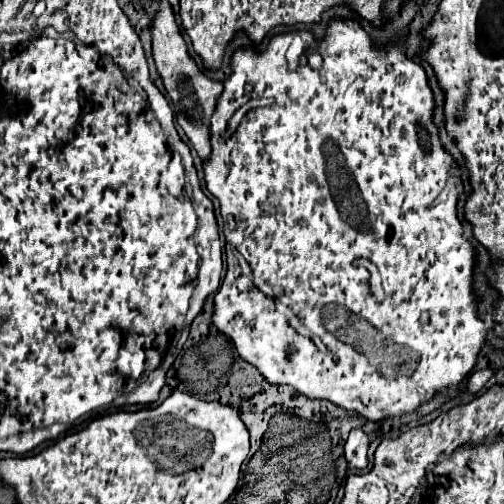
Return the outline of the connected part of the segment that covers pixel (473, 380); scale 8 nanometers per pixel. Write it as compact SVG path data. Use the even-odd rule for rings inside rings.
M488 369L488 371L476 371L476 373L472 373L470 377L468 377L468 391L470 393L476 393L476 391L480 391L484 385L486 385L486 381L490 379L494 375L494 371L492 369Z

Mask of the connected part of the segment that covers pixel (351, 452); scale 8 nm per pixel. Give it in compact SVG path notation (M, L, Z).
M352 429L344 445L344 457L348 465L352 469L366 469L368 465L366 451L368 451L368 435L362 429Z

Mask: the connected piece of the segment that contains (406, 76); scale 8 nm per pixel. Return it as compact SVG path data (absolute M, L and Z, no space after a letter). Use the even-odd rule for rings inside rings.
M334 17L334 19L330 19L324 37L314 37L312 31L292 31L292 33L274 35L268 41L266 49L262 49L262 51L256 47L242 47L242 49L234 51L230 57L232 73L224 81L224 91L218 97L216 111L214 111L212 121L210 121L212 153L210 153L210 159L204 159L206 189L220 201L220 213L224 219L224 237L226 237L226 257L228 257L226 277L222 279L222 283L214 295L212 325L234 343L238 355L244 361L248 361L250 365L254 365L268 383L290 385L300 395L304 395L308 399L330 401L346 411L356 411L366 421L386 421L386 419L402 417L406 413L414 413L424 401L430 401L434 395L446 393L448 389L458 387L472 373L472 369L478 361L480 349L488 337L488 325L478 317L478 305L482 299L476 297L472 291L476 249L466 239L464 223L458 219L456 193L446 189L450 153L444 149L444 145L438 137L438 127L434 121L434 109L436 109L434 93L430 89L424 67L406 55L406 45L408 43L404 37L388 41L384 45L378 45L370 39L370 35L362 29L362 25L358 21ZM294 35L300 35L306 41L306 45L316 45L320 49L320 55L322 55L320 69L312 69L308 65L306 53L300 55L300 63L294 71L288 69L286 51L292 43ZM234 115L240 115L240 121L236 119L238 125L232 131L230 129L216 131L218 129L216 123L230 123L230 119ZM416 115L426 125L426 129L430 133L432 147L428 153L416 153L416 139L414 139ZM360 259L366 259L378 267L380 277L382 277L382 289L386 291L386 297L382 301L378 301L372 295L370 273L366 271L366 267L358 265ZM330 303L336 303L342 307L336 307L336 317L334 317L334 313L330 313L330 315L326 313L322 317L322 311L326 311L326 305L330 305ZM352 315L356 315L358 319L364 321L362 329L350 329Z

